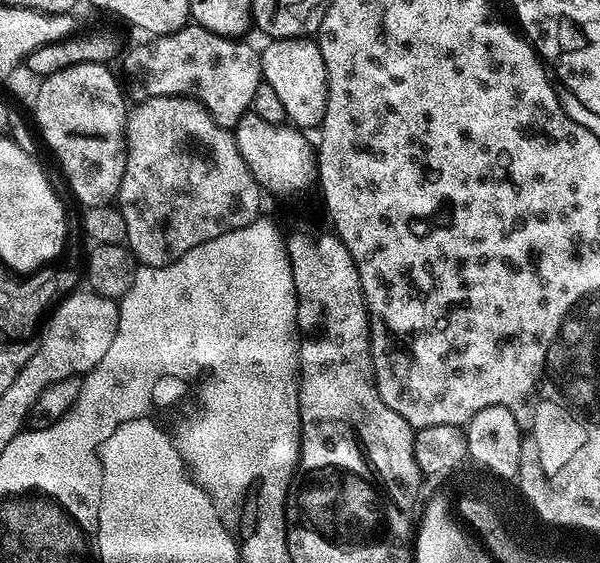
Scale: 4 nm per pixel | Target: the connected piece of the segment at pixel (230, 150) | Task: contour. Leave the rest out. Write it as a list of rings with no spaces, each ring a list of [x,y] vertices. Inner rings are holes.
[[[185,96],[150,98],[135,105],[126,119],[126,163],[116,205],[124,216],[126,241],[143,266],[167,266],[224,232],[244,228],[263,213],[264,191],[252,176],[233,133],[212,120],[206,109]]]

